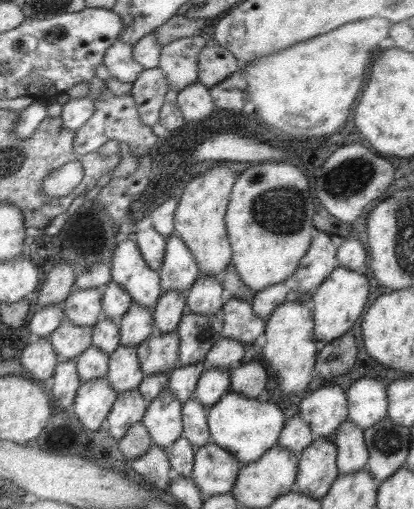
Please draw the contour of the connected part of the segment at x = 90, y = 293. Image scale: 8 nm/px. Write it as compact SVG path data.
M75 288L65 301L67 320L80 326L93 327L103 316L102 290L97 288Z

